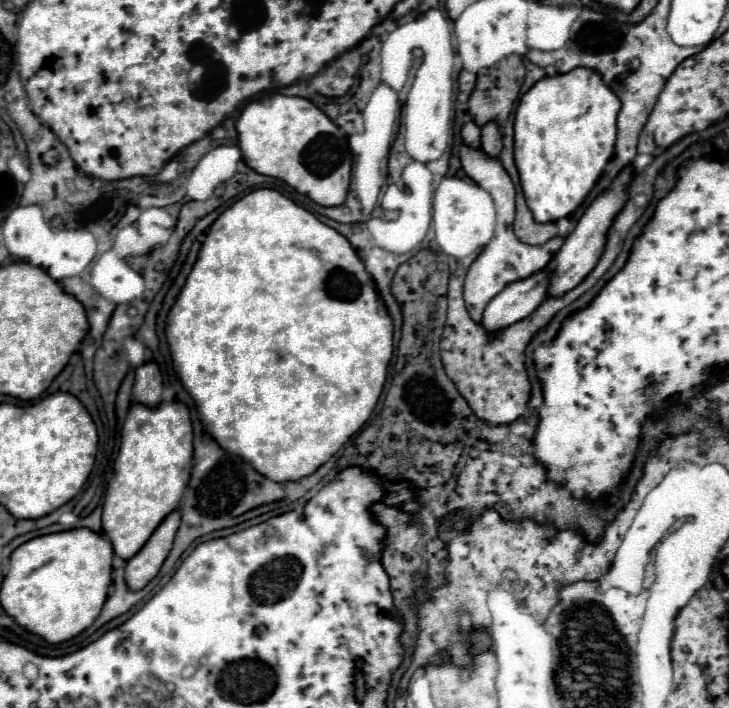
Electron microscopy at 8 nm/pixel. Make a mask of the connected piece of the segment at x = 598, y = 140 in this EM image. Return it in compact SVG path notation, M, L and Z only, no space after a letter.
M575 67L573 71L555 77L543 77L521 97L515 111L515 165L519 169L523 193L527 195L527 205L539 223L569 217L583 203L613 155L619 111L619 97L603 83L597 71L587 67Z

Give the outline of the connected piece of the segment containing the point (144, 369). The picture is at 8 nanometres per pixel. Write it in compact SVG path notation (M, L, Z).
M155 361L139 365L135 369L133 401L155 407L161 403L161 395L163 395L163 377L159 365Z

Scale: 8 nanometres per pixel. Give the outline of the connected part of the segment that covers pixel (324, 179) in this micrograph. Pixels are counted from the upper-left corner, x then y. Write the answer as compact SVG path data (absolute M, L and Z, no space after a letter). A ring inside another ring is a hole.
M279 93L253 99L237 121L237 133L243 161L253 171L285 181L325 207L335 207L345 201L353 163L347 135L311 101Z

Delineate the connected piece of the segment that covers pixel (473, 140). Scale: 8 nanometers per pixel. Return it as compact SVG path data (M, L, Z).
M467 121L467 123L463 125L463 129L461 129L461 137L463 137L465 145L469 145L469 147L479 147L479 145L481 145L481 141L479 141L479 137L481 137L481 127L479 127L475 121Z

